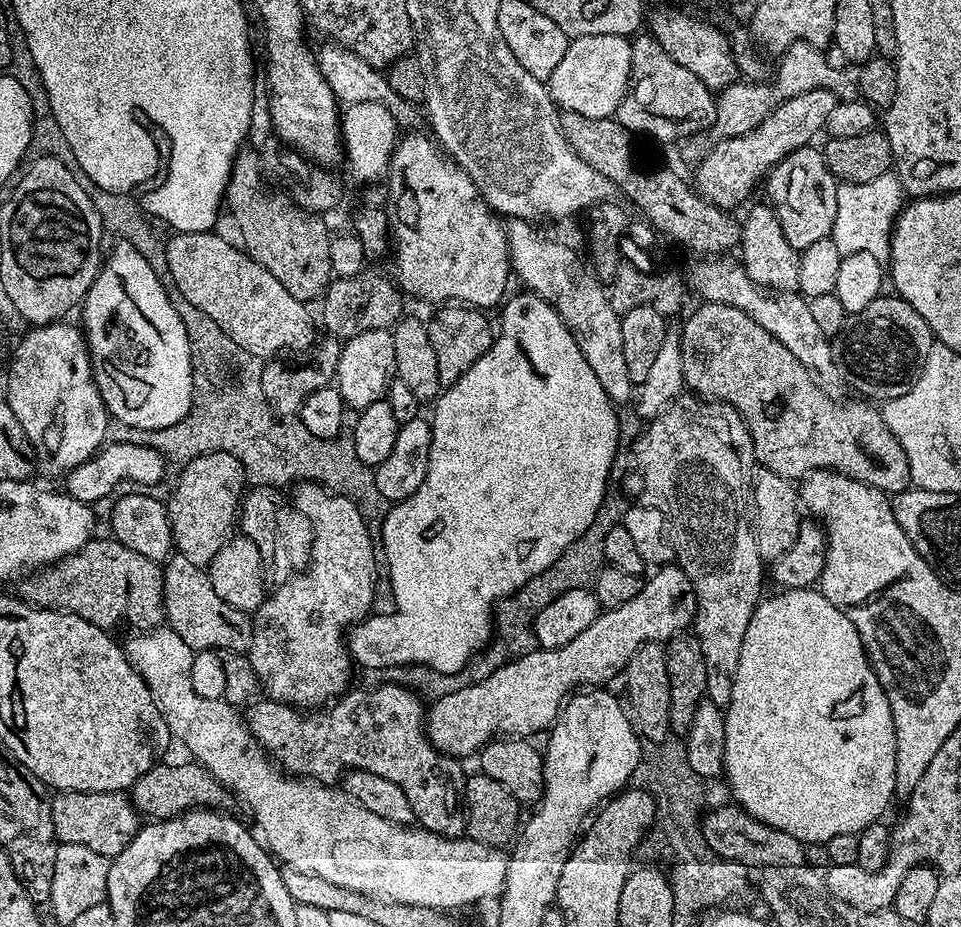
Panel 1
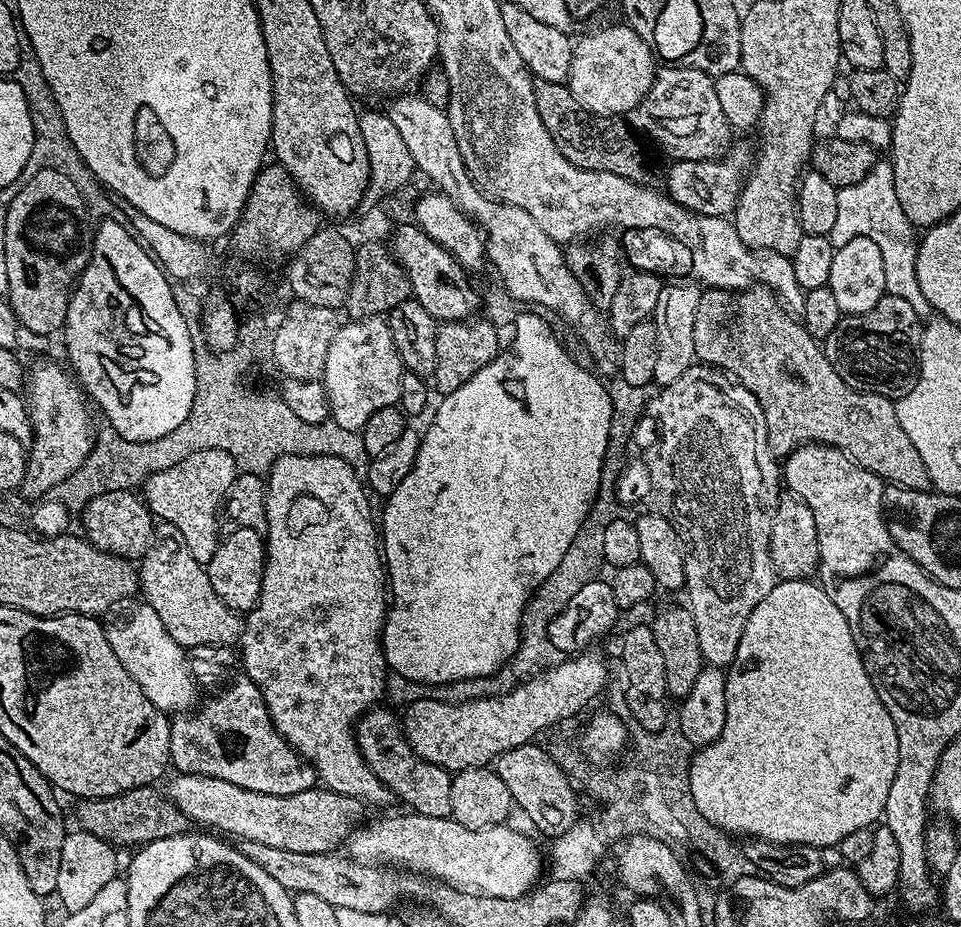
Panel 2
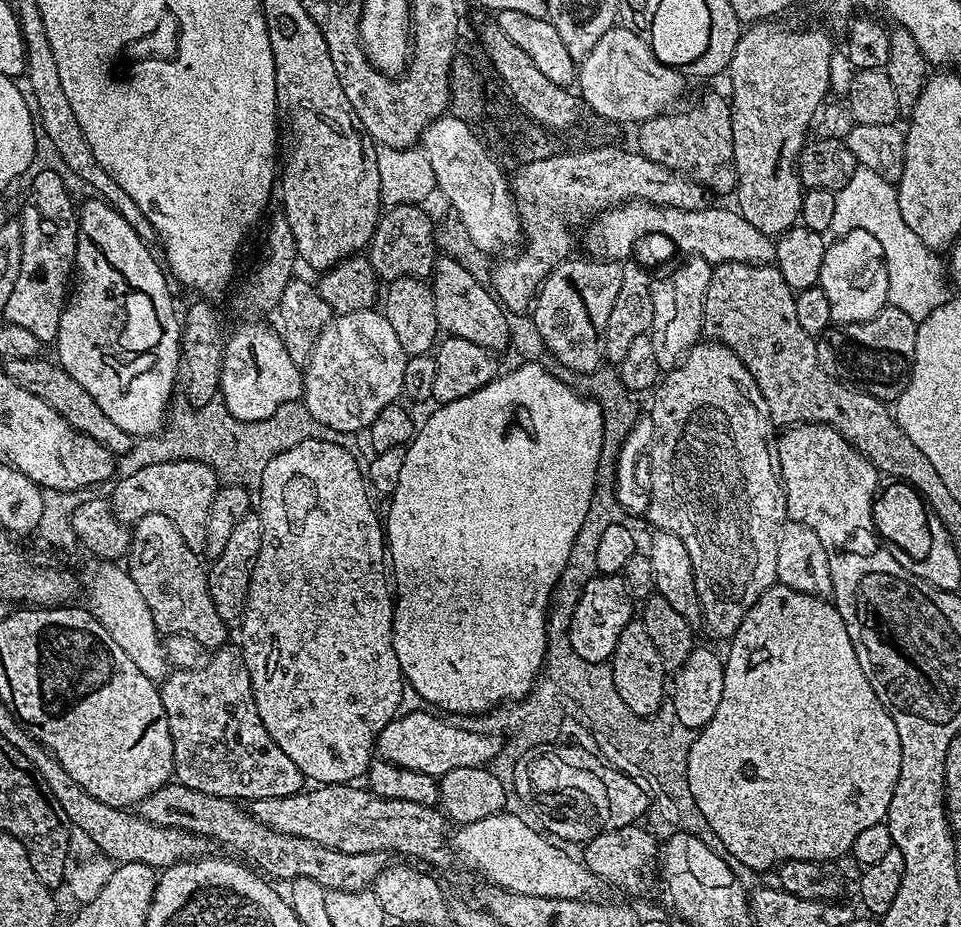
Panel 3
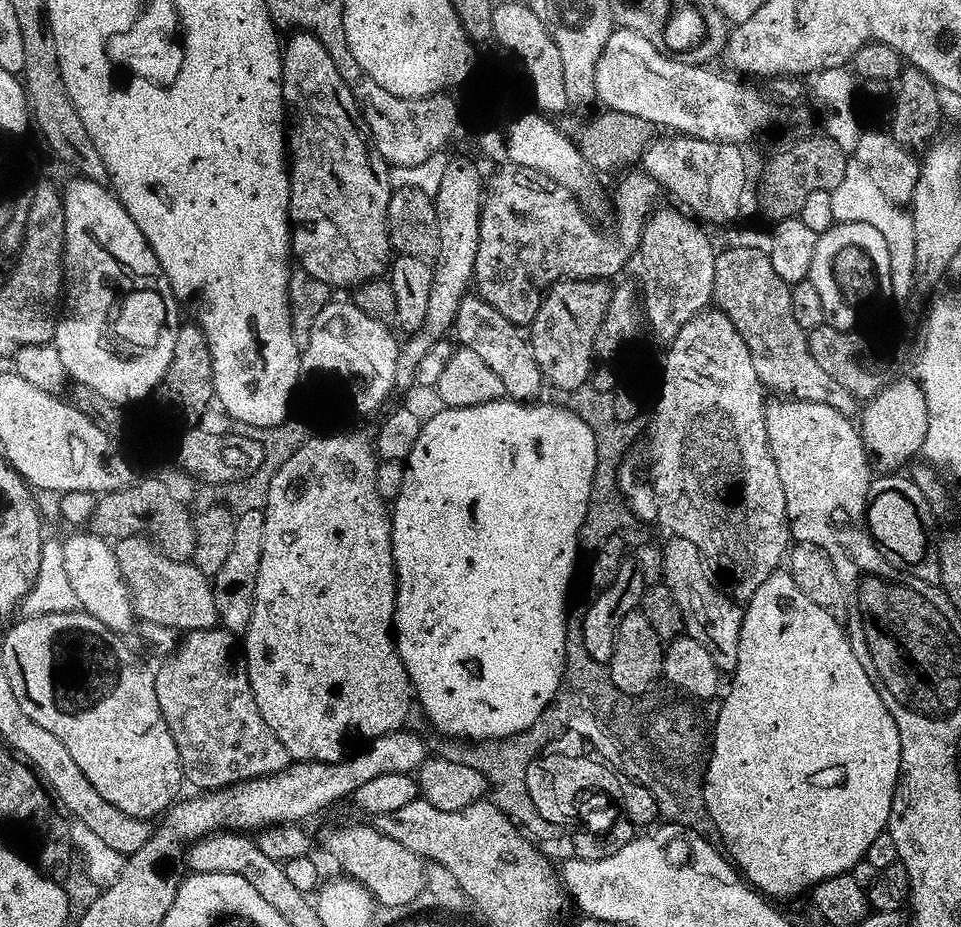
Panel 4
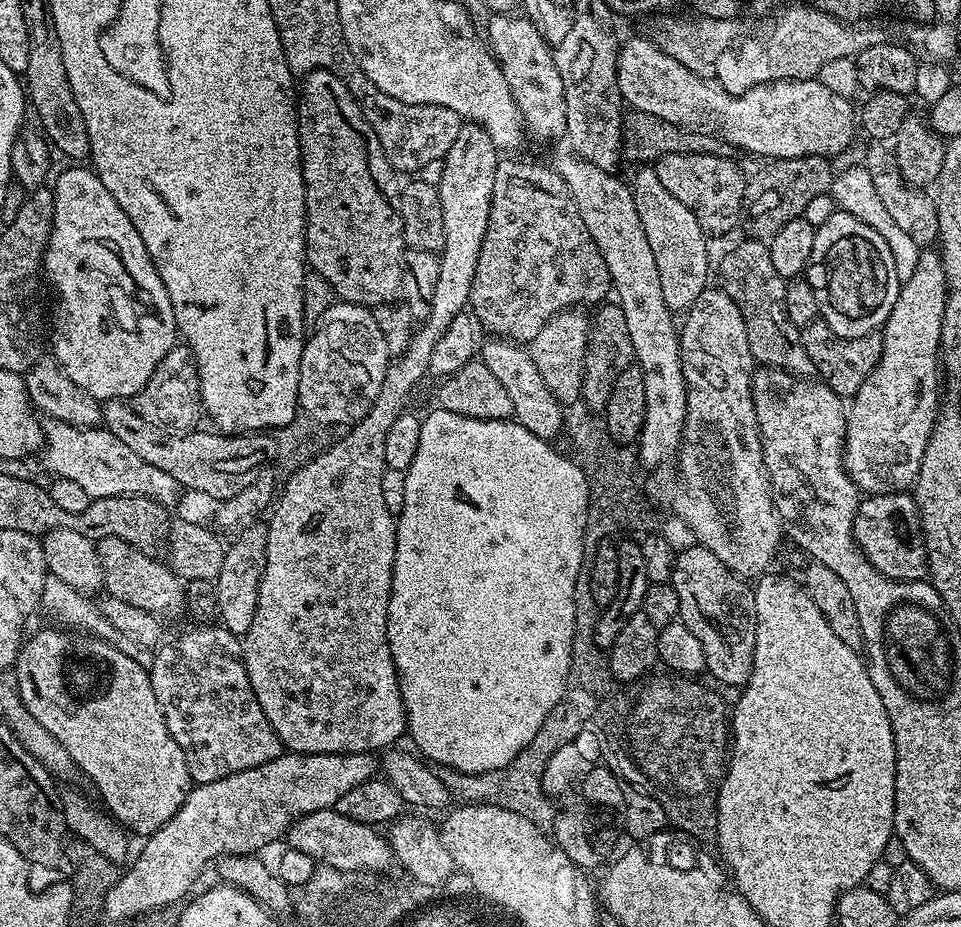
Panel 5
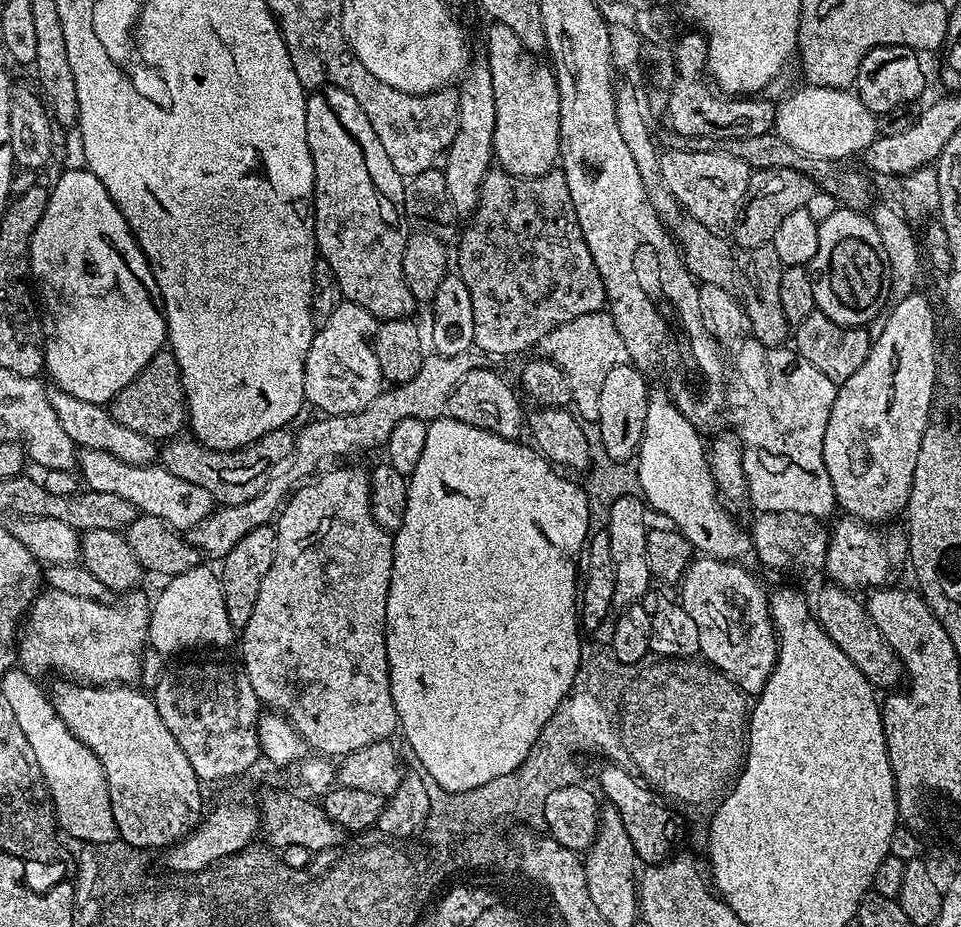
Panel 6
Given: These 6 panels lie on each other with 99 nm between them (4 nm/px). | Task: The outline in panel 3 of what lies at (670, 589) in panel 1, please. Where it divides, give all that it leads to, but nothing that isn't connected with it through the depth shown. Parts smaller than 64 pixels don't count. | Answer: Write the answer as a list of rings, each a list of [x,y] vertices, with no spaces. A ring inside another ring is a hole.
[[[428,710],[405,712],[391,720],[378,734],[375,751],[379,759],[405,768],[418,770],[418,774],[430,774],[434,777],[450,774],[450,770],[458,770],[462,766],[482,768],[491,765],[492,759],[502,752],[502,740],[496,736],[487,736],[484,732],[471,732],[468,728],[459,728],[448,720],[439,720],[431,716]]]

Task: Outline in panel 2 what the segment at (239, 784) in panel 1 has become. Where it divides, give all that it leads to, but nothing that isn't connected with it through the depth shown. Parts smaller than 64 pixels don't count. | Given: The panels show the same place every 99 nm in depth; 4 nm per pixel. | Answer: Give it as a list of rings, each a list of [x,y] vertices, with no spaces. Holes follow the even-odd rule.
[[[140,602],[121,624],[109,623],[106,631],[110,650],[118,654],[118,662],[126,666],[126,674],[130,674],[130,678],[142,686],[142,694],[146,694],[146,698],[150,698],[158,710],[165,714],[180,714],[197,703],[196,688],[192,685],[193,670],[186,649],[170,638],[170,630],[162,626],[162,618],[154,614],[147,602]],[[407,815],[388,816],[357,827],[346,841],[347,855],[363,864],[403,866],[462,892],[479,892],[482,896],[518,898],[537,887],[541,879],[540,852],[518,829],[503,823],[470,830],[451,818]]]

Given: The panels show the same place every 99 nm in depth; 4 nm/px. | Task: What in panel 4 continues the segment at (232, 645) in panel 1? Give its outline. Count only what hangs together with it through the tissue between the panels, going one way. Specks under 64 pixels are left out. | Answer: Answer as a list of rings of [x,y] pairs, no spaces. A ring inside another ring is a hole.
[[[147,535],[127,536],[115,541],[118,570],[128,587],[132,611],[141,621],[170,626],[180,634],[217,627],[209,577],[187,560],[171,560]]]

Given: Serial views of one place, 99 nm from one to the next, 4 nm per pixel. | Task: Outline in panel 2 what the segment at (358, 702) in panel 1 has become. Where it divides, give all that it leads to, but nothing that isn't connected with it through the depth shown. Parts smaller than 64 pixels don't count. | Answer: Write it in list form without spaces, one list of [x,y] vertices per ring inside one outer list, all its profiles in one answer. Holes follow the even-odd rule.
[[[243,674],[237,676],[237,680],[225,692],[210,697],[204,705],[201,703],[187,714],[176,714],[171,717],[172,733],[168,751],[171,767],[173,769],[176,767],[177,773],[222,778],[222,782],[234,782],[234,786],[242,786],[242,790],[254,790],[258,794],[289,796],[304,791],[305,761],[301,760],[299,754],[278,734],[258,686],[254,686],[254,682],[248,676]],[[377,706],[364,713],[356,721],[356,741],[360,747],[362,758],[370,766],[372,773],[391,790],[397,801],[409,804],[411,811],[417,816],[426,818],[449,818],[450,786],[453,773],[442,766],[434,766],[434,762],[426,762],[408,744],[404,737],[402,720],[391,707]]]

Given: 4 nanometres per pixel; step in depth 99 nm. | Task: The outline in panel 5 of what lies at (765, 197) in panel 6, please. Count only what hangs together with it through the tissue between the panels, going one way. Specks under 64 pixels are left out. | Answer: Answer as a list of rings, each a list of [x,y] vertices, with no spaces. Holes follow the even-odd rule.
[[[803,156],[785,160],[768,160],[765,168],[747,177],[744,185],[744,207],[742,209],[742,228],[749,237],[770,238],[786,226],[786,222],[803,217],[808,203],[818,194],[828,192],[832,187],[834,171],[826,156]]]

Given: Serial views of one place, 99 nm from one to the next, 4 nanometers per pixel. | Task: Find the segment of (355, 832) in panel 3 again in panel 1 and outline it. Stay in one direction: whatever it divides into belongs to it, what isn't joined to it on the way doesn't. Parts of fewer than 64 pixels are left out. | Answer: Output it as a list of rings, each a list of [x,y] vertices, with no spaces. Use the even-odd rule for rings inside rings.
[[[195,762],[188,764],[153,764],[138,782],[134,782],[130,789],[132,805],[141,817],[151,818],[153,821],[168,820],[171,816],[180,816],[194,808],[223,809],[224,803],[230,800],[228,789],[221,786],[203,766]]]

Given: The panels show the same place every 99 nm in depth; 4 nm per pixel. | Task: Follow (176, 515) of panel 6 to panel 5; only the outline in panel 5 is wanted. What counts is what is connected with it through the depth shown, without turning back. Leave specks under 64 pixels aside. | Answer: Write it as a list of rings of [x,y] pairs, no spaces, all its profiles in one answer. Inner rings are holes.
[[[53,420],[44,429],[42,468],[53,477],[68,478],[86,490],[91,499],[111,496],[145,496],[165,506],[180,500],[180,483],[152,463],[138,458],[119,438],[103,426],[75,428],[61,420]]]

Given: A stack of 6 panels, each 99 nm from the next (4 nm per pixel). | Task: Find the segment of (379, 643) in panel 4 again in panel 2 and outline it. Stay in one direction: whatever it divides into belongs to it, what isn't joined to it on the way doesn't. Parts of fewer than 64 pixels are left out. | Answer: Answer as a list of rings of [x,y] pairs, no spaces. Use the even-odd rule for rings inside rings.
[[[278,456],[273,462],[272,469],[266,473],[268,526],[262,590],[258,602],[243,621],[238,649],[240,648],[240,656],[244,659],[243,675],[248,676],[254,682],[254,686],[258,686],[278,734],[299,754],[301,760],[310,765],[311,771],[313,768],[320,775],[319,783],[343,796],[356,796],[365,805],[373,804],[376,808],[384,808],[388,803],[393,803],[393,794],[372,773],[370,766],[362,758],[354,731],[356,721],[385,699],[385,681],[390,675],[384,662],[384,648],[380,645],[386,615],[386,565],[382,559],[382,544],[378,539],[378,524],[377,521],[376,524],[372,521],[372,504],[368,501],[369,493],[366,491],[365,481],[361,477],[359,480],[356,476],[359,476],[357,469],[337,456]]]

